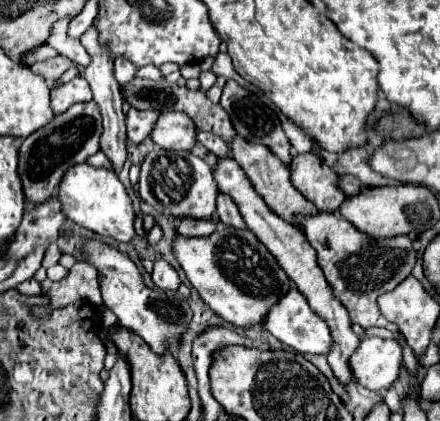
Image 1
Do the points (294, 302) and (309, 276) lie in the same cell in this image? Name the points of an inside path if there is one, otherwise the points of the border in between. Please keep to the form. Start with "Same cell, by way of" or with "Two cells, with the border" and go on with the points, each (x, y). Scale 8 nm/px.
Two cells, with the border (294, 286), (305, 296), (311, 307), (323, 317), (331, 328), (333, 346), (327, 357)

